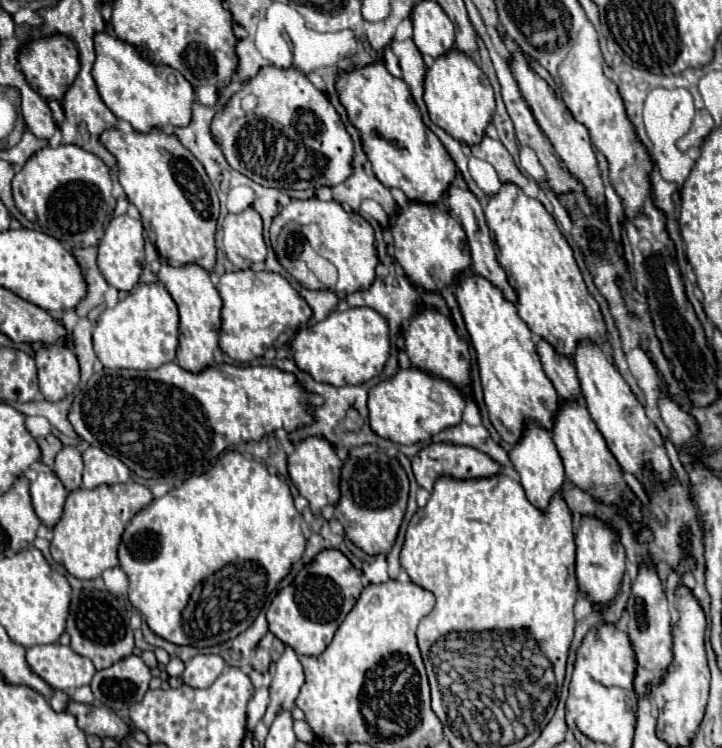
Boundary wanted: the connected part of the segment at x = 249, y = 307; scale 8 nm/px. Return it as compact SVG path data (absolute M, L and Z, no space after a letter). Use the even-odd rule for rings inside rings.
M232 271L224 273L216 283L222 297L220 349L238 363L262 357L272 347L282 347L294 331L308 323L312 311L298 291L278 273L272 271Z

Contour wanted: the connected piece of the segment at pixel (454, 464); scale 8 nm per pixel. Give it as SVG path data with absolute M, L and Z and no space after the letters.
M430 443L424 449L418 451L418 455L412 461L412 471L420 487L432 491L434 481L440 475L450 475L456 479L472 479L472 477L490 477L500 471L500 465L494 463L486 453L466 447L466 445L454 445L454 443Z

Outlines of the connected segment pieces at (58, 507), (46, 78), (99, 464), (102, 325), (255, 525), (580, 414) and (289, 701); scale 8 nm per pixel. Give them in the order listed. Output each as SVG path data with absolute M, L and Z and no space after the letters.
M38 473L38 477L30 485L32 505L36 515L46 527L54 527L62 515L66 501L66 487L56 477L56 473Z
M50 35L42 39L34 39L30 43L22 45L22 51L18 53L18 65L26 81L34 91L38 91L44 99L62 99L64 91L70 87L70 83L76 79L80 71L78 61L78 47L76 43L66 35Z
M88 447L84 453L84 477L82 485L86 489L94 489L98 485L112 485L112 483L126 483L130 479L128 467L112 457L106 455L102 449Z
M140 283L116 307L104 309L92 333L96 357L107 369L152 370L176 359L178 307L158 283Z
M228 451L216 461L216 465L210 471L188 477L180 487L174 487L164 497L152 499L152 503L148 507L138 511L124 529L124 535L122 535L122 541L120 541L120 547L118 547L118 559L120 559L120 567L124 569L124 573L128 575L128 581L130 581L128 599L146 617L146 623L150 625L150 629L156 635L160 635L166 641L176 643L176 645L212 647L212 645L224 643L228 639L234 639L236 635L246 631L246 627L250 627L250 623L254 623L254 619L262 611L268 595L288 575L290 567L302 557L304 545L306 545L306 539L302 535L302 515L294 507L288 483L284 479L280 479L278 475L268 473L268 469L262 461L246 459L238 451Z
M562 399L558 411L554 413L554 423L552 423L550 433L552 433L552 439L554 439L558 453L562 457L568 481L572 481L576 487L592 493L600 501L606 501L606 503L620 503L622 501L622 497L630 489L628 489L626 481L622 479L620 465L618 465L616 457L606 447L602 433L598 431L596 423L590 419L590 413L582 403L574 401L574 399L570 399L570 401Z
M286 647L276 663L276 673L270 685L268 715L272 713L276 715L284 709L292 709L302 683L304 683L304 671L298 661L298 655L294 653L292 647Z

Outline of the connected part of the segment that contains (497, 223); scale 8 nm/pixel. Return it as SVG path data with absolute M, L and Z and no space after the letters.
M502 183L500 191L486 199L484 217L486 217L488 229L494 237L498 265L506 271L506 279L518 295L518 303L516 303L518 315L530 327L530 331L534 335L548 339L554 345L554 349L558 353L564 353L566 357L574 355L578 341L582 341L582 339L594 341L596 335L606 337L606 327L604 327L604 319L600 315L600 307L584 285L584 279L580 275L580 269L578 269L576 259L572 255L572 249L570 249L568 241L562 237L552 215L544 209L544 205L538 199L528 197L514 183Z

